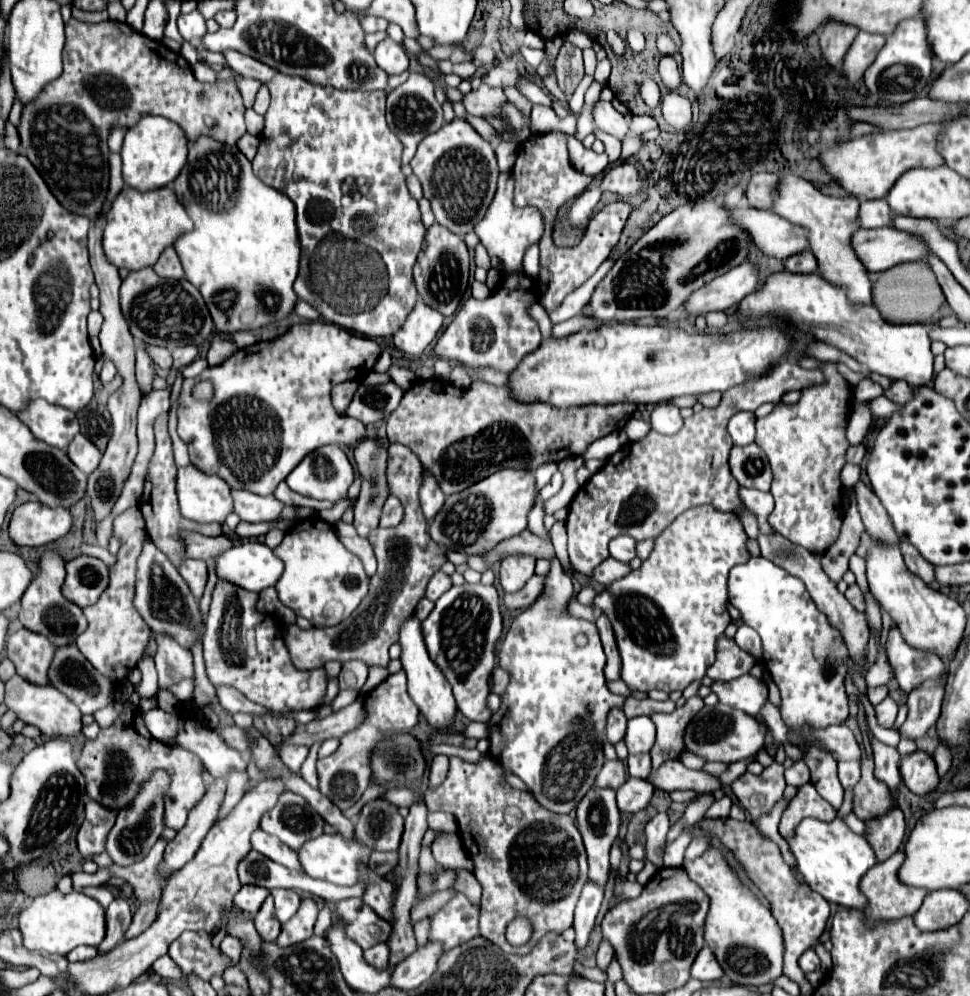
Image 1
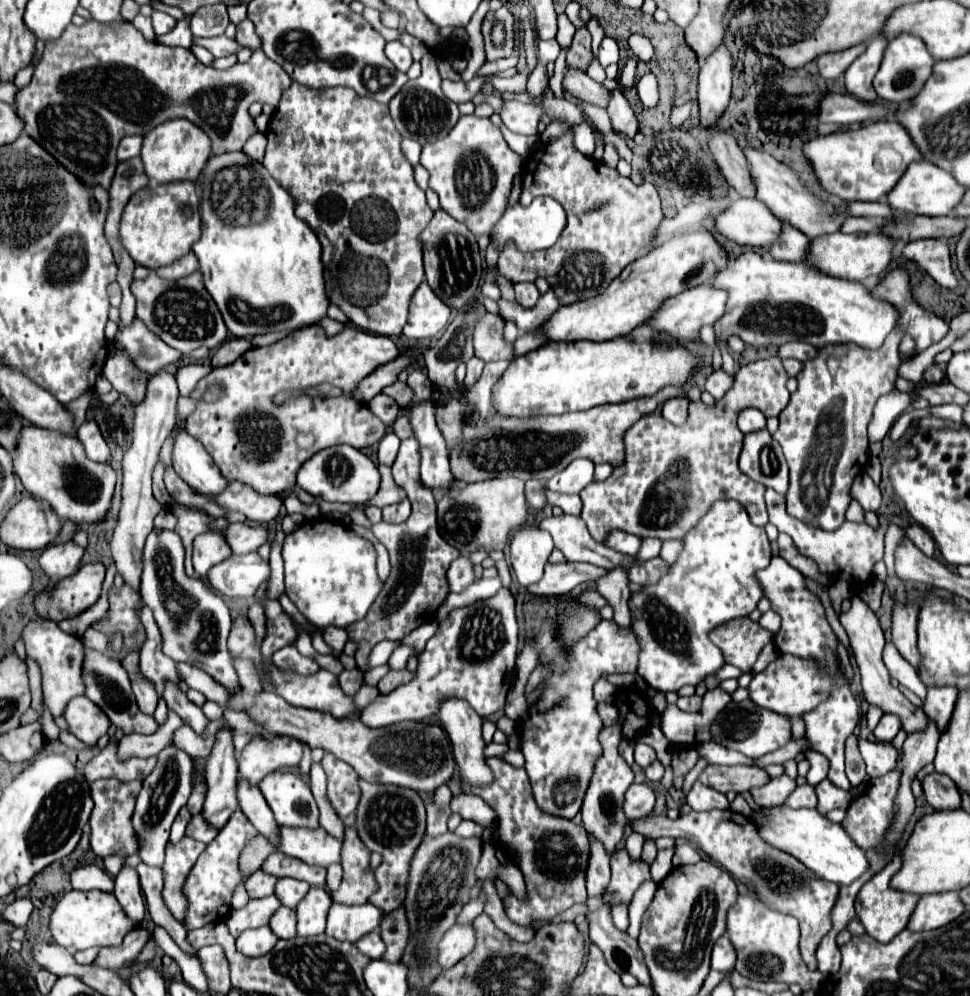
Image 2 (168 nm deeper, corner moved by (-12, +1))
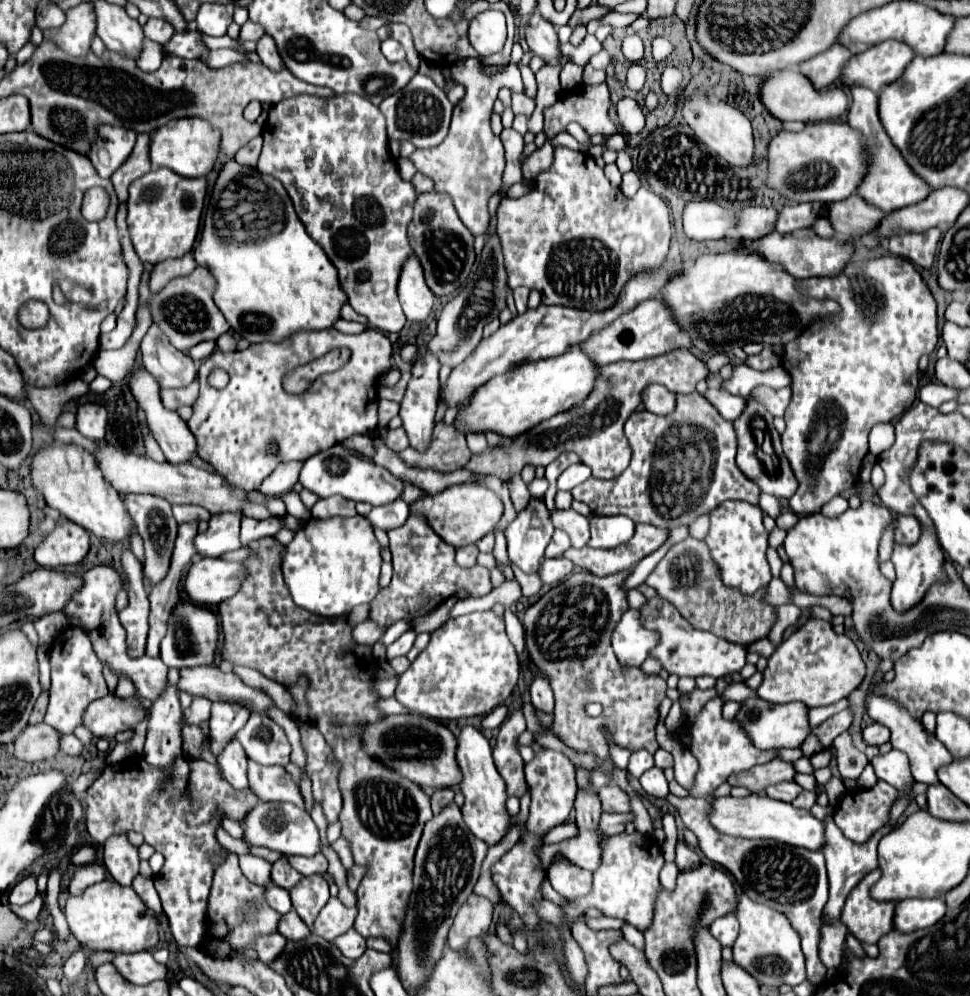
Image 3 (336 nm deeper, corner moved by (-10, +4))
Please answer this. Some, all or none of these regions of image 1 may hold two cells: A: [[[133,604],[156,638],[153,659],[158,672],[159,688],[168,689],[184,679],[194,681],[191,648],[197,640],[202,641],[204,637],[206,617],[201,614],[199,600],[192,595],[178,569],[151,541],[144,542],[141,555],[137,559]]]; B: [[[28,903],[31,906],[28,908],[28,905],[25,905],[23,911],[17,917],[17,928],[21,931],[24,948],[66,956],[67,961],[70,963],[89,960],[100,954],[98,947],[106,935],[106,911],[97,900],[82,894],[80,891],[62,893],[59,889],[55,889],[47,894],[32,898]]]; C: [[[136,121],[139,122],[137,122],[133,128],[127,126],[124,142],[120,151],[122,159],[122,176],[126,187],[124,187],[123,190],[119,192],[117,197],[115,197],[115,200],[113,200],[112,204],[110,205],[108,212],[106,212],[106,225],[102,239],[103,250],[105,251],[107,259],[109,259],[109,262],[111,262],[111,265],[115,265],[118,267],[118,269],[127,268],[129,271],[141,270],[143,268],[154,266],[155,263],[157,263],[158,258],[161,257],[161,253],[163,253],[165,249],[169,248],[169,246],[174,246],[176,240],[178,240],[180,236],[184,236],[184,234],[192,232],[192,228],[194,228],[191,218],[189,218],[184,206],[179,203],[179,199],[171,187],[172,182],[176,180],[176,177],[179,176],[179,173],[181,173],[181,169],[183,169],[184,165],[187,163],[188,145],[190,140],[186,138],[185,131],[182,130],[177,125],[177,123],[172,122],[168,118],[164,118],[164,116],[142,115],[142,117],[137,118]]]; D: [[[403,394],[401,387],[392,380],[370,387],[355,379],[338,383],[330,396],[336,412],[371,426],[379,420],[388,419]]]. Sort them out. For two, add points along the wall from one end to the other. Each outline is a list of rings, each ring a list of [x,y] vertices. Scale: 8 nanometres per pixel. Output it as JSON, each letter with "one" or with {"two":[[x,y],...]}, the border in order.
{"A":{"two":[[153,634],[161,632],[164,635],[173,637],[190,651]]},"B":{"two":[[97,948],[92,945],[82,944],[73,947],[65,955]]},"C":{"two":[[170,185],[167,184],[143,191],[126,186]]},"D":{"two":[[361,382],[351,396],[346,410],[343,412]]}}

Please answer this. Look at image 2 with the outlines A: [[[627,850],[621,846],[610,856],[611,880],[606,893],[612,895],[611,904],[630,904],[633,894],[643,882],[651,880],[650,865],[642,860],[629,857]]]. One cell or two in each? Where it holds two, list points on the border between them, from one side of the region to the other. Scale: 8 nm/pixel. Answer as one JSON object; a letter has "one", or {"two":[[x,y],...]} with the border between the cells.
{"A":"one"}

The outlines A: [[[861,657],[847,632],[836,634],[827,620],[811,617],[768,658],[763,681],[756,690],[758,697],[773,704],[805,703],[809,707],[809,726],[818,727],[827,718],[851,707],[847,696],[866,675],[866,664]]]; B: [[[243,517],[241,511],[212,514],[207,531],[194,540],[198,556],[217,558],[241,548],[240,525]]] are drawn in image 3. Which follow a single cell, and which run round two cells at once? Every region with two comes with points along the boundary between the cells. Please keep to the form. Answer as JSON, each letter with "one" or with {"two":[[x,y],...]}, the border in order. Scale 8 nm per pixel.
{"A":{"two":[[846,699],[841,698],[831,704],[809,708]]},"B":"one"}

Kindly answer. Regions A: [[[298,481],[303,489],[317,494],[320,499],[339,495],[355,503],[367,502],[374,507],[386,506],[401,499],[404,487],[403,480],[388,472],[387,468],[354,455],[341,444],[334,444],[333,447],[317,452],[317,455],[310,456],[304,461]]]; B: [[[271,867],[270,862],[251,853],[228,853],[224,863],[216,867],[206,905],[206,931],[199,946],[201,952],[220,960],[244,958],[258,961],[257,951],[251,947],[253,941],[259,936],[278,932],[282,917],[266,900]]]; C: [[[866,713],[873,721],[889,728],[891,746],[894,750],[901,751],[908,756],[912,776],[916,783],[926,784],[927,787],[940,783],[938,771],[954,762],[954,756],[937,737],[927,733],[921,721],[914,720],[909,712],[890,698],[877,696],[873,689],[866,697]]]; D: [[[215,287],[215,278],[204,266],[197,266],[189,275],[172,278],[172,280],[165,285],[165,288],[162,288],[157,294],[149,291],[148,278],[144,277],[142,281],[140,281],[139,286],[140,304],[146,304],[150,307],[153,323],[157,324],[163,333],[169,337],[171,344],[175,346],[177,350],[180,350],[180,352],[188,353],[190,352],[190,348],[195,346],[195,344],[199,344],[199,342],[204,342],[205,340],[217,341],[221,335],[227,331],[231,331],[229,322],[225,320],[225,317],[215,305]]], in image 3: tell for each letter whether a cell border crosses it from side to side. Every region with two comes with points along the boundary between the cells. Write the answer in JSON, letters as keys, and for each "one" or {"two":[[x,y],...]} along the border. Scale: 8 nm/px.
{"A":"one","B":{"two":[[238,855],[237,860],[242,873],[250,881],[266,886]]},"C":"one","D":"one"}

